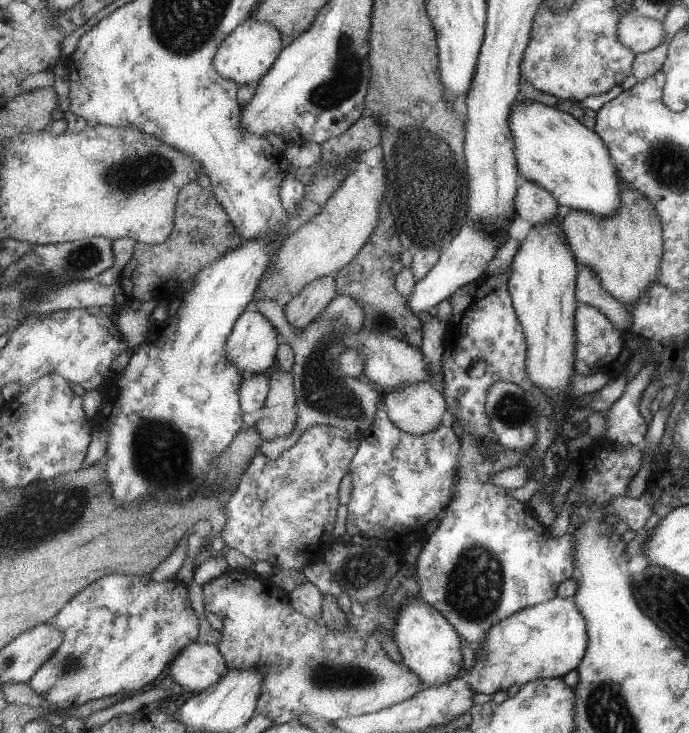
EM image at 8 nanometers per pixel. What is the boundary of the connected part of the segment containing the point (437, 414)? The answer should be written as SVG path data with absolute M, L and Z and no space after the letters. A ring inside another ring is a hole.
M431 382L409 384L383 398L389 419L414 436L434 432L448 419L448 401L441 388Z

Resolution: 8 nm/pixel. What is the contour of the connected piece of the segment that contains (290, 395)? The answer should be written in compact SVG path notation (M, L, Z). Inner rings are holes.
M275 370L270 378L270 392L265 407L254 412L255 428L263 442L293 436L298 424L298 405L292 372Z

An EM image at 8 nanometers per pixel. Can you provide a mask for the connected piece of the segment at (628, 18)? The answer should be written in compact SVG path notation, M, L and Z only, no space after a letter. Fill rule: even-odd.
M629 10L621 18L620 38L627 48L639 55L661 46L669 38L669 32L664 22Z

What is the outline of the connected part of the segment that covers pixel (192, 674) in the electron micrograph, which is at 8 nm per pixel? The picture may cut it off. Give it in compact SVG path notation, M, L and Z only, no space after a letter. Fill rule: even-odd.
M193 642L169 666L171 677L194 694L219 684L228 672L227 660L215 644Z

